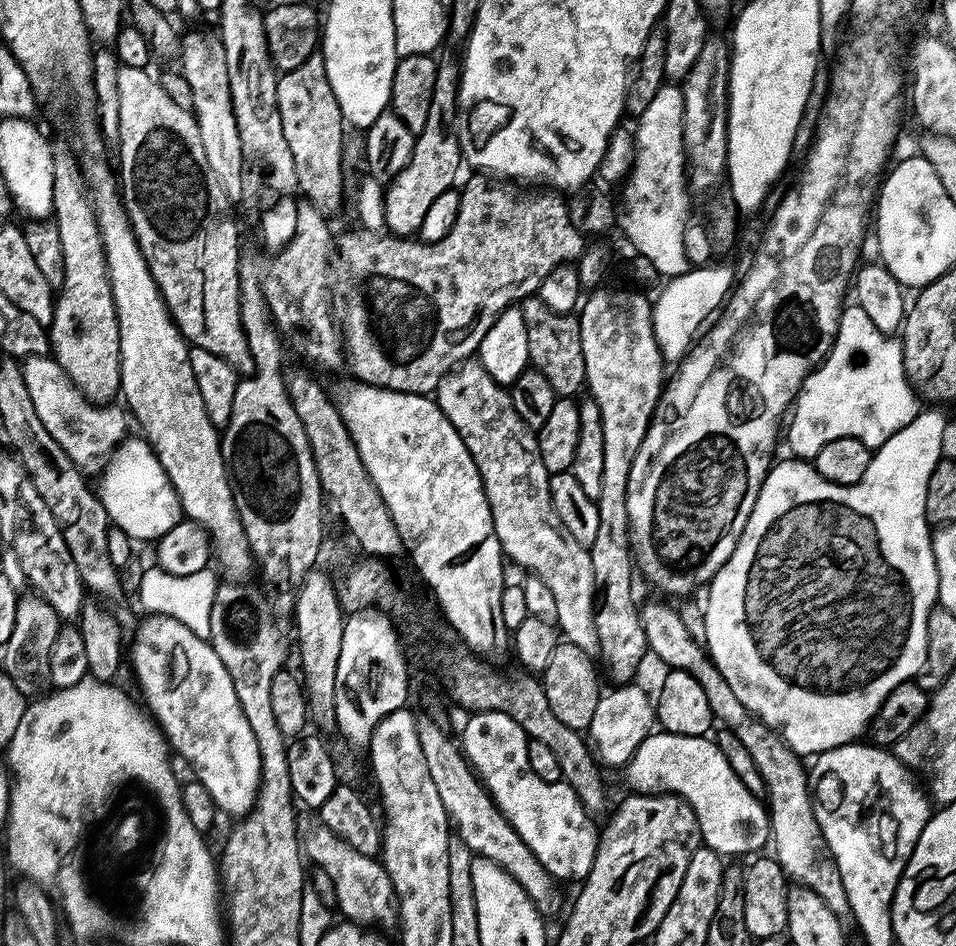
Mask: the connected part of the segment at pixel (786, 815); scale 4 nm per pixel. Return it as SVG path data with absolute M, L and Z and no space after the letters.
M652 600L640 608L642 626L646 630L648 651L657 656L669 669L677 672L689 672L706 690L706 702L710 702L713 717L723 727L729 728L746 746L750 758L754 758L754 766L758 766L758 774L762 774L766 807L770 817L770 844L776 847L775 860L782 866L784 875L793 885L808 888L842 922L852 920L852 907L846 894L846 886L842 882L842 874L836 865L836 859L824 837L824 831L818 826L818 818L812 809L812 789L808 787L809 769L805 761L797 756L794 749L789 748L783 736L768 724L762 723L742 702L738 702L738 694L730 690L726 678L716 669L716 663L702 647L701 641L692 637L688 624L668 604L659 604Z

